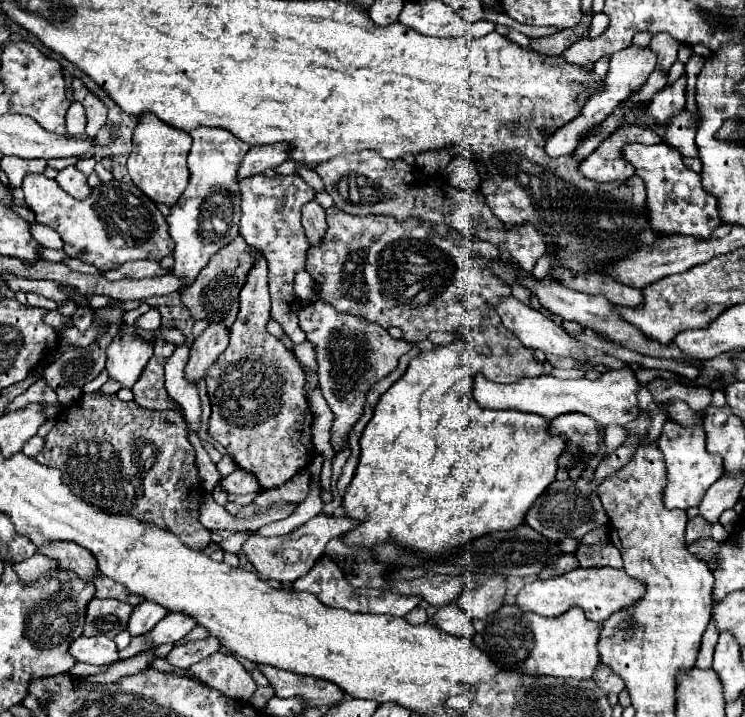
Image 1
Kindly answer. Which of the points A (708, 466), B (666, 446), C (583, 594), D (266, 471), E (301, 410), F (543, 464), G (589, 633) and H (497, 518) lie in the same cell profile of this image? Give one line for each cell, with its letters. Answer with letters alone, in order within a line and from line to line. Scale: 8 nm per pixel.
A B
C
D E
F H
G

